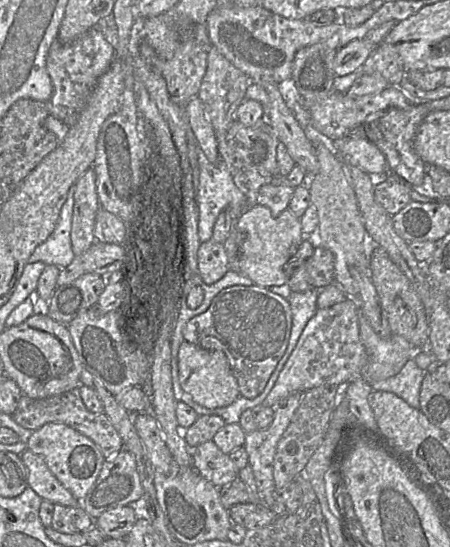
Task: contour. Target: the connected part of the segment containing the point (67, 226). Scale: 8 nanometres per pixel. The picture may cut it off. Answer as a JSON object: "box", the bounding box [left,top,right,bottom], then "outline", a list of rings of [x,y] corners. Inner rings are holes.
{"box":[28,184,76,268],"outline":[[[76,184],[68,191],[56,226],[50,236],[38,245],[28,259],[29,263],[43,262],[59,268],[68,266],[75,258],[71,245],[71,227]]]}

